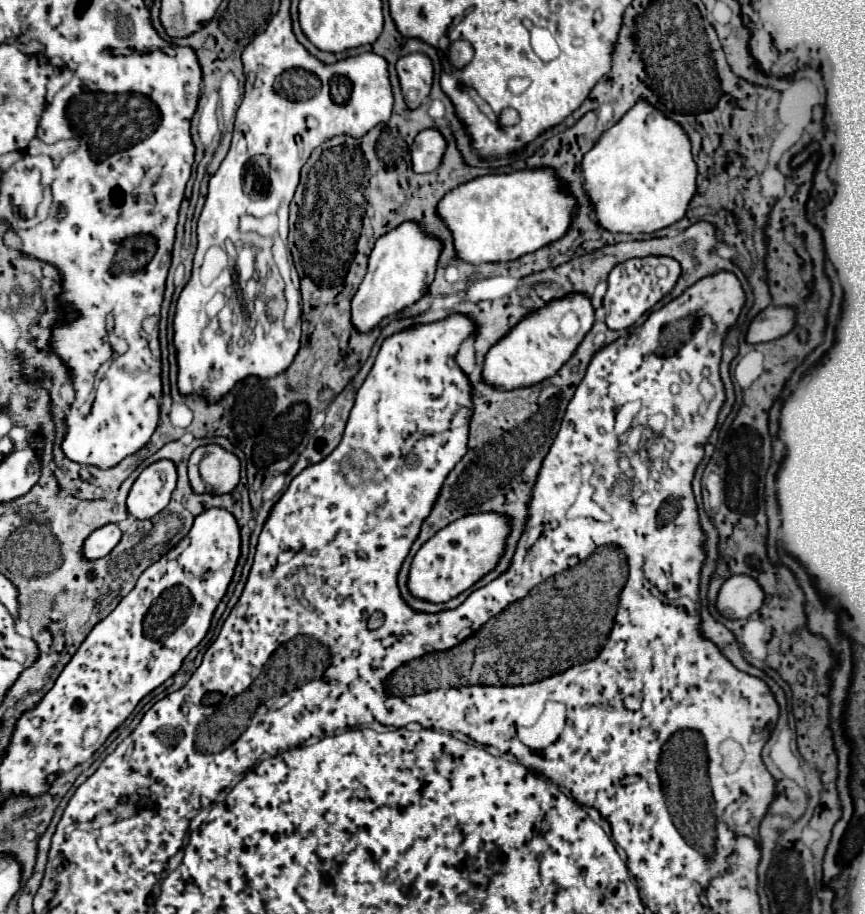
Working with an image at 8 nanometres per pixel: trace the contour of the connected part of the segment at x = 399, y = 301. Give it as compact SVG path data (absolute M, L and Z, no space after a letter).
M405 220L405 224L399 224L397 228L381 236L369 256L367 274L351 302L351 318L355 328L361 332L369 332L385 316L399 312L419 300L435 278L441 250L443 242L439 238L427 236L413 220Z

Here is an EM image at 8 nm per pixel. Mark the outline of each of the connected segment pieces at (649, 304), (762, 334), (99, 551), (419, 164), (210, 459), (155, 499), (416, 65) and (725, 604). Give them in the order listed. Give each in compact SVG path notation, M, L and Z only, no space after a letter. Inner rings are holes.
M645 256L645 258L631 258L623 264L617 264L607 282L607 294L603 298L603 304L607 306L607 316L605 322L611 330L625 330L629 326L633 326L647 310L651 310L665 294L671 292L671 288L675 286L677 278L681 274L681 266L677 264L677 260L669 258L669 256ZM657 268L665 268L667 274L657 274Z
M771 304L763 312L759 312L751 322L747 332L747 342L757 344L757 342L777 340L793 330L795 320L797 320L795 308Z
M105 524L97 528L83 544L85 558L103 558L107 556L121 540L121 528L117 524Z
M427 128L415 138L415 148L411 148L413 170L433 172L439 168L443 154L447 150L447 140L437 128Z
M217 444L201 446L189 458L189 482L197 494L227 494L239 480L239 458Z
M171 460L153 462L139 474L127 496L129 516L137 520L153 518L169 504L175 486L177 466Z
M411 52L409 56L401 56L397 62L397 74L401 80L407 106L409 108L421 106L433 88L435 72L431 58L421 52Z
M735 574L721 586L717 608L727 618L747 618L761 608L763 598L765 592L755 578L747 574Z

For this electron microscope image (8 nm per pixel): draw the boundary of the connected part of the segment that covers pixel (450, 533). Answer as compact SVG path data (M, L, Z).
M477 512L445 526L415 554L409 572L409 590L429 602L447 602L459 596L497 566L497 560L505 552L509 528L509 516L501 516L501 512Z

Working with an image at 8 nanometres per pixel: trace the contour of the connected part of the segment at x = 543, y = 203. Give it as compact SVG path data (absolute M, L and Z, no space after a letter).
M531 168L515 170L509 174L487 174L465 182L443 196L437 206L437 212L445 220L447 228L453 232L459 258L471 264L481 264L515 260L523 254L535 252L551 244L553 240L561 240L561 236L569 232L569 224L573 224L577 206L577 198L571 192L565 192L565 184L557 184L557 180L553 180L553 172L541 172L541 168Z

